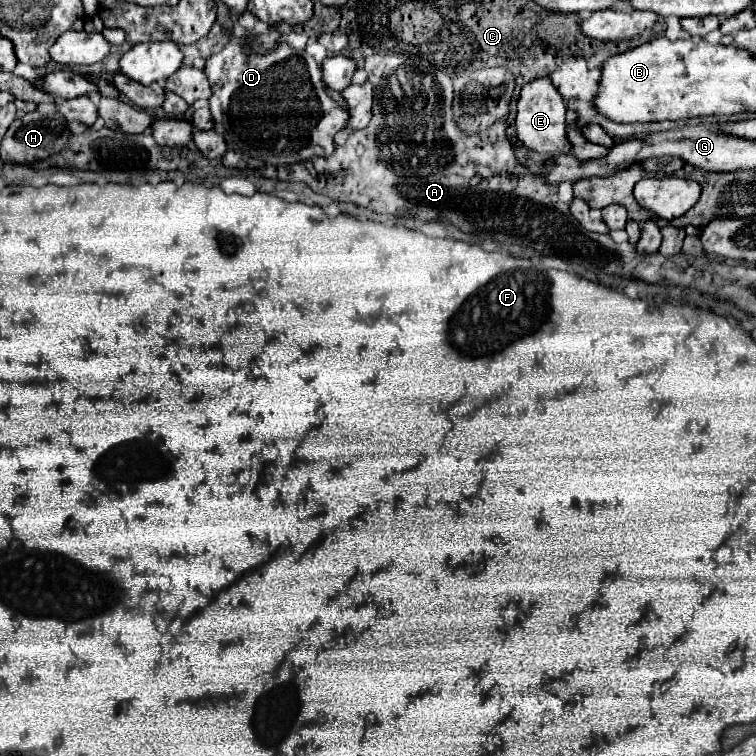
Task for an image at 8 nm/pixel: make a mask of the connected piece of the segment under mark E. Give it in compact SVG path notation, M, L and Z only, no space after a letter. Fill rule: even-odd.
M541 77L531 81L521 89L519 101L517 101L517 137L519 141L529 149L545 155L561 155L571 151L571 143L567 139L567 123L565 123L565 101L561 93L553 87L549 77Z

